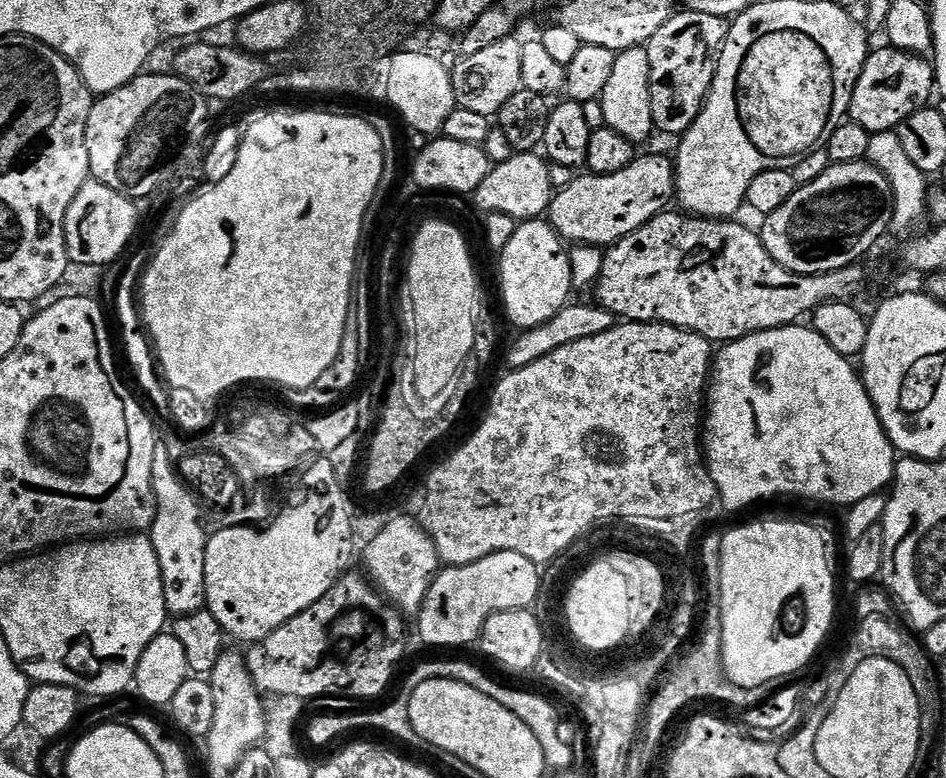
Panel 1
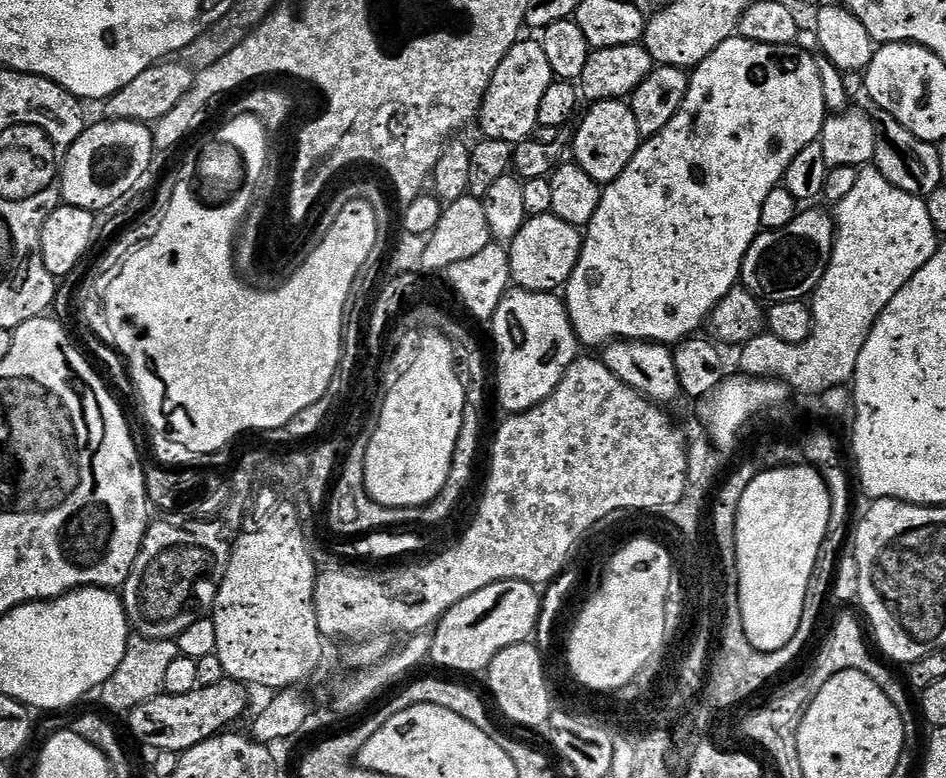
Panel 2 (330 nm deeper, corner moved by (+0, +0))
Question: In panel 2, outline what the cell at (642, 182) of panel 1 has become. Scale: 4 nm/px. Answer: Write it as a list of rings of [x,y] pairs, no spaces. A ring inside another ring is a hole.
[[[548,213],[529,217],[517,236],[510,242],[511,283],[527,292],[551,292],[561,289],[580,256],[582,241],[579,229],[564,221],[561,215]]]

